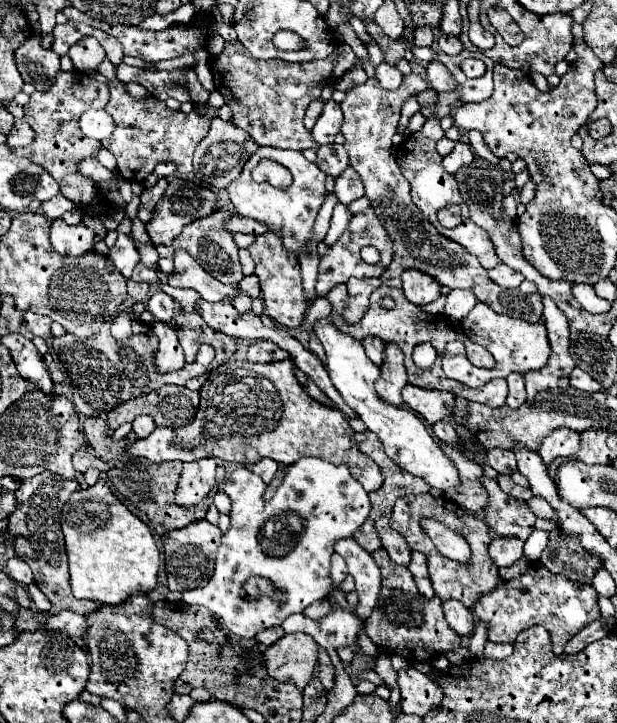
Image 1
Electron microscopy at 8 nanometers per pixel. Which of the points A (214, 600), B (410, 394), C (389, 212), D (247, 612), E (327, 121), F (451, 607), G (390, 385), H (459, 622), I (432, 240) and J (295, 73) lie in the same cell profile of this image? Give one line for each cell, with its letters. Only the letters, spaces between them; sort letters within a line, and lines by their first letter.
A D
B
C I
E
F H
G
J

